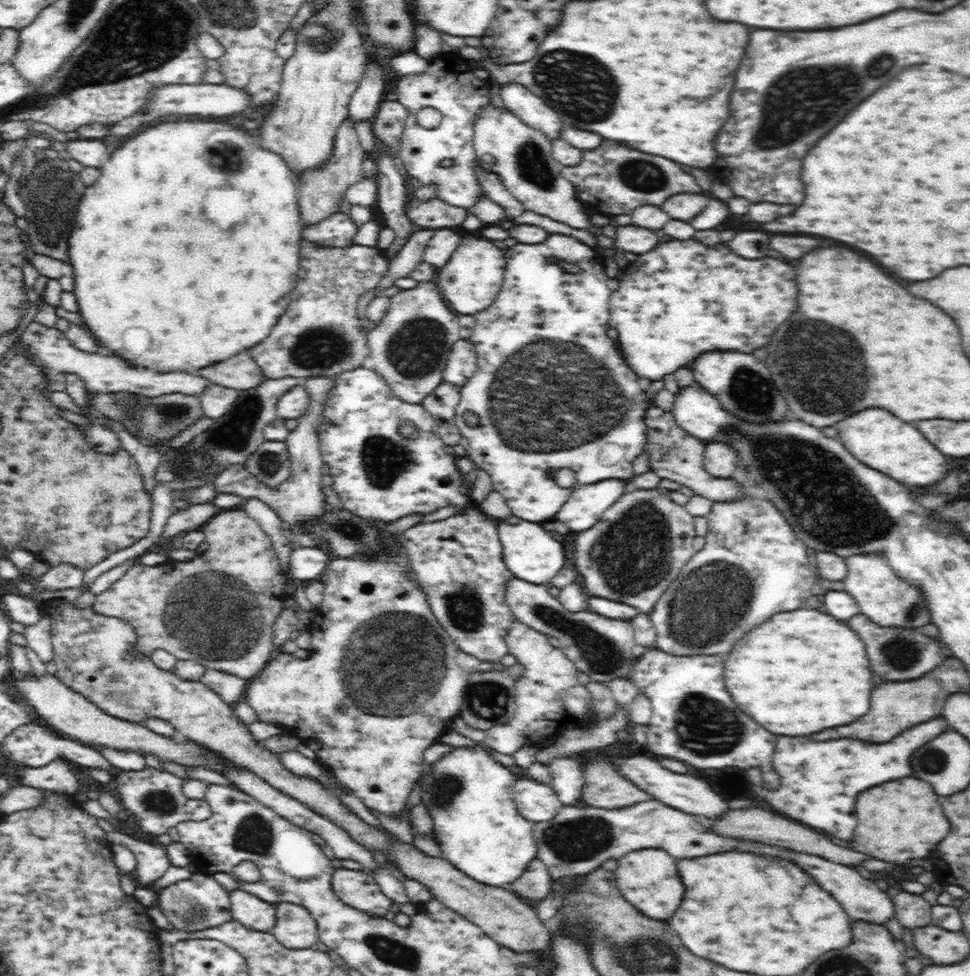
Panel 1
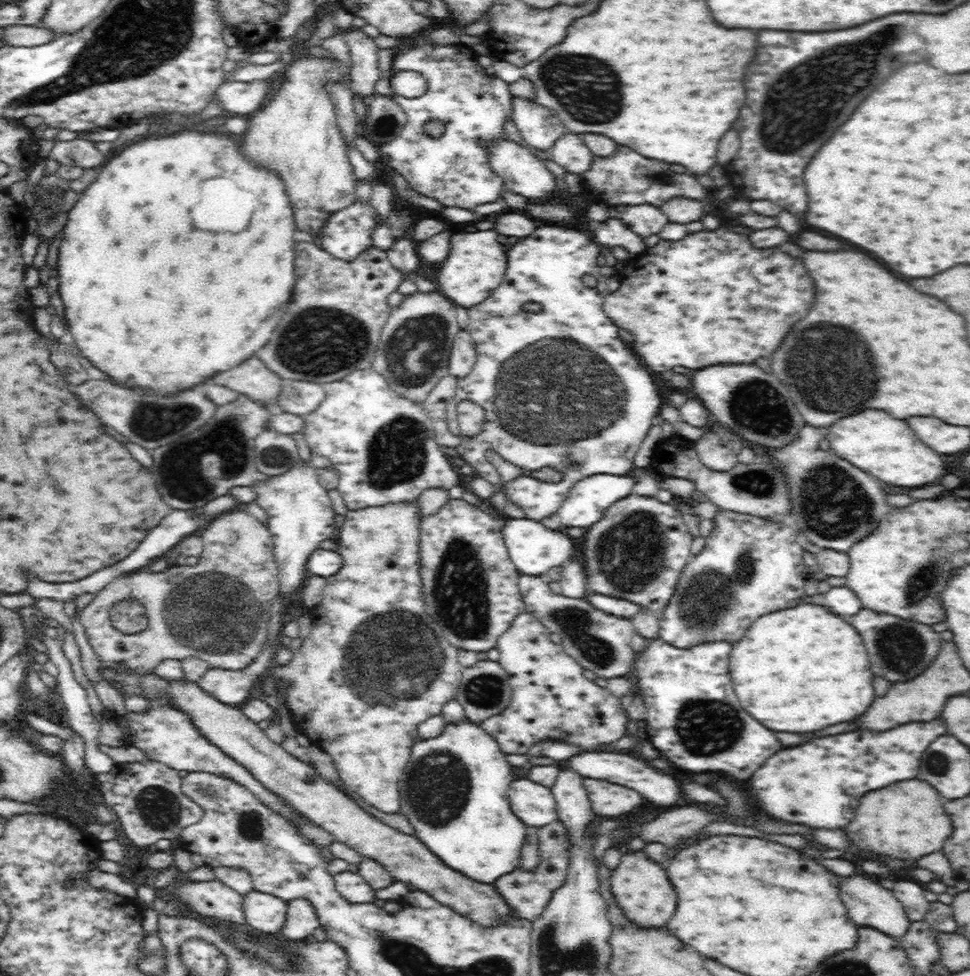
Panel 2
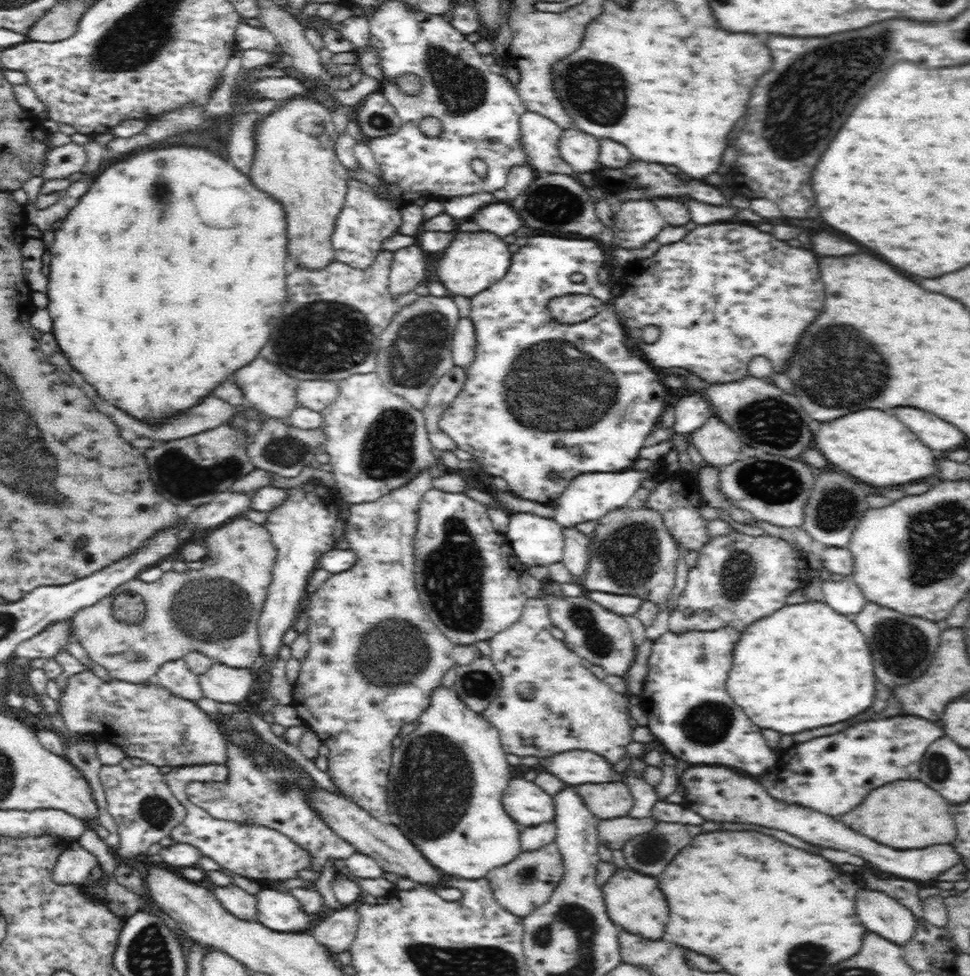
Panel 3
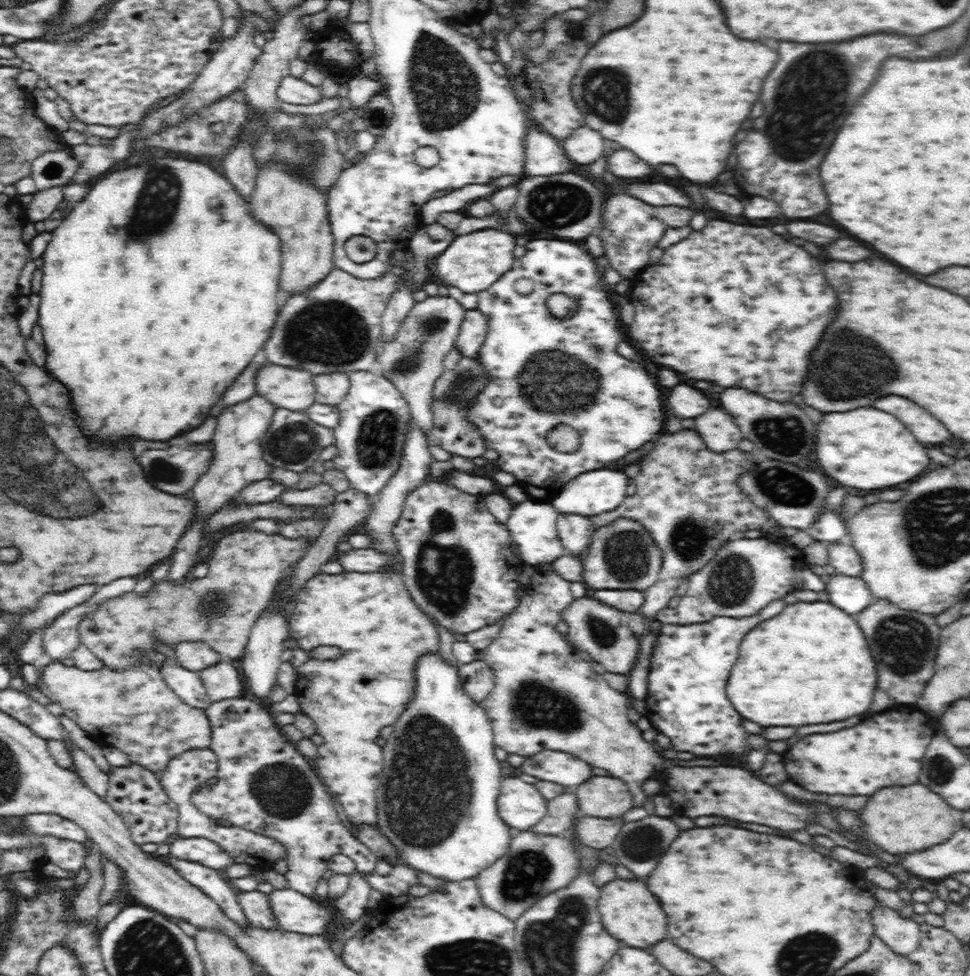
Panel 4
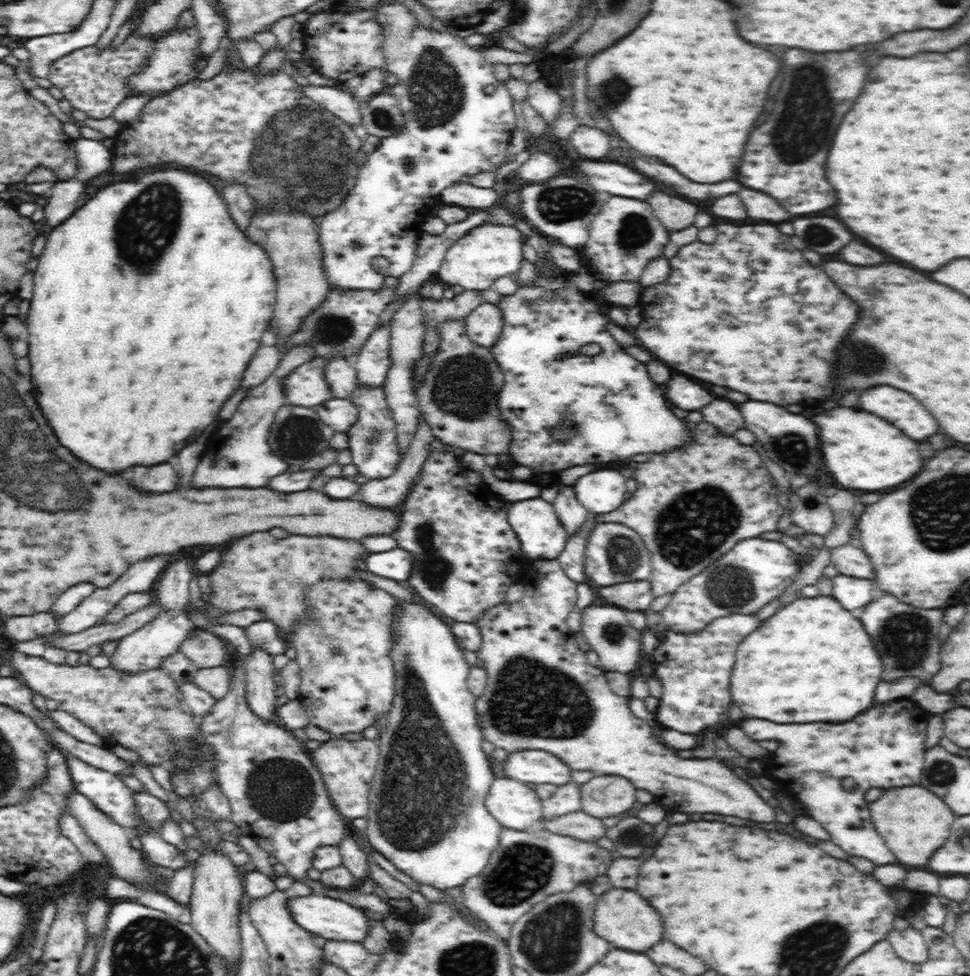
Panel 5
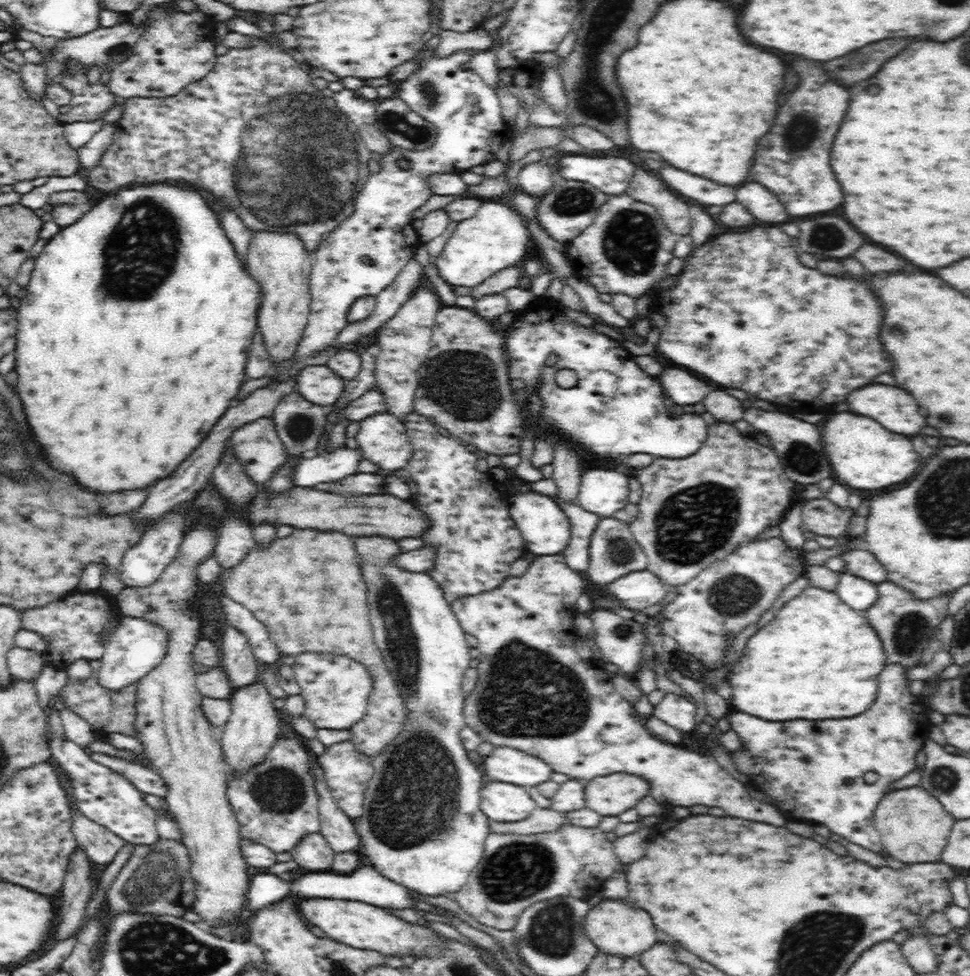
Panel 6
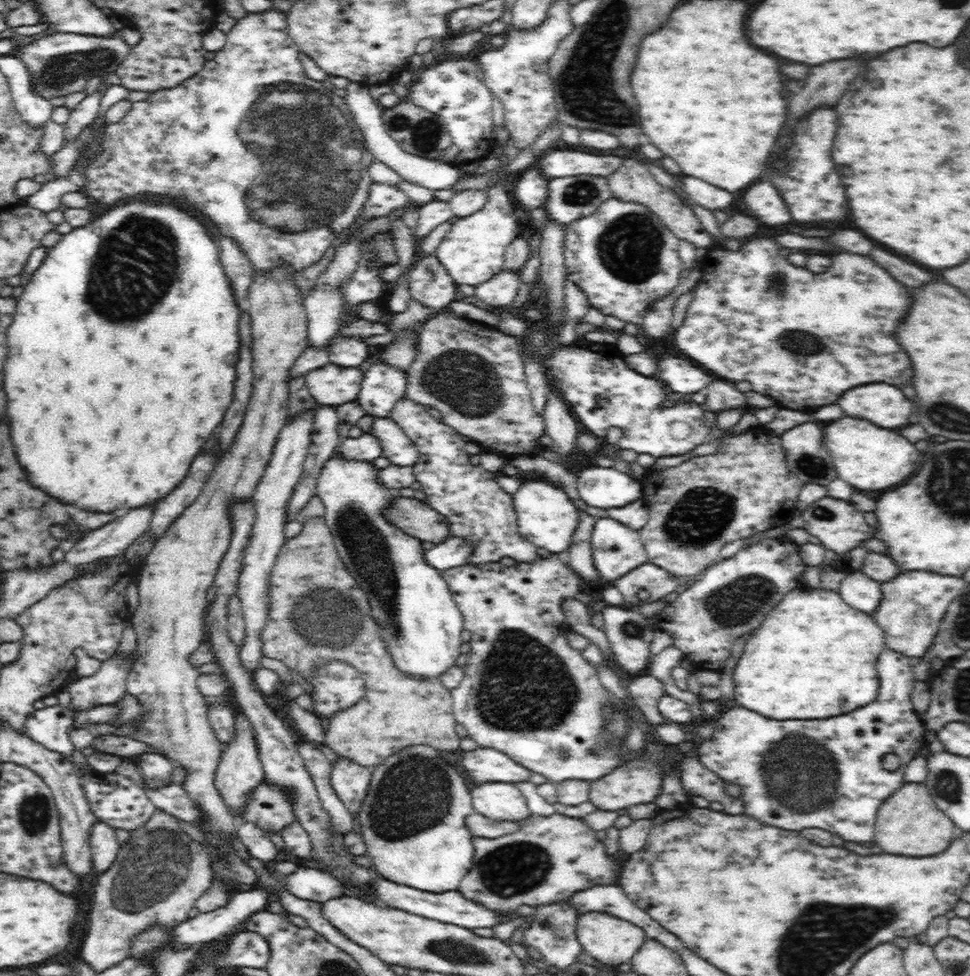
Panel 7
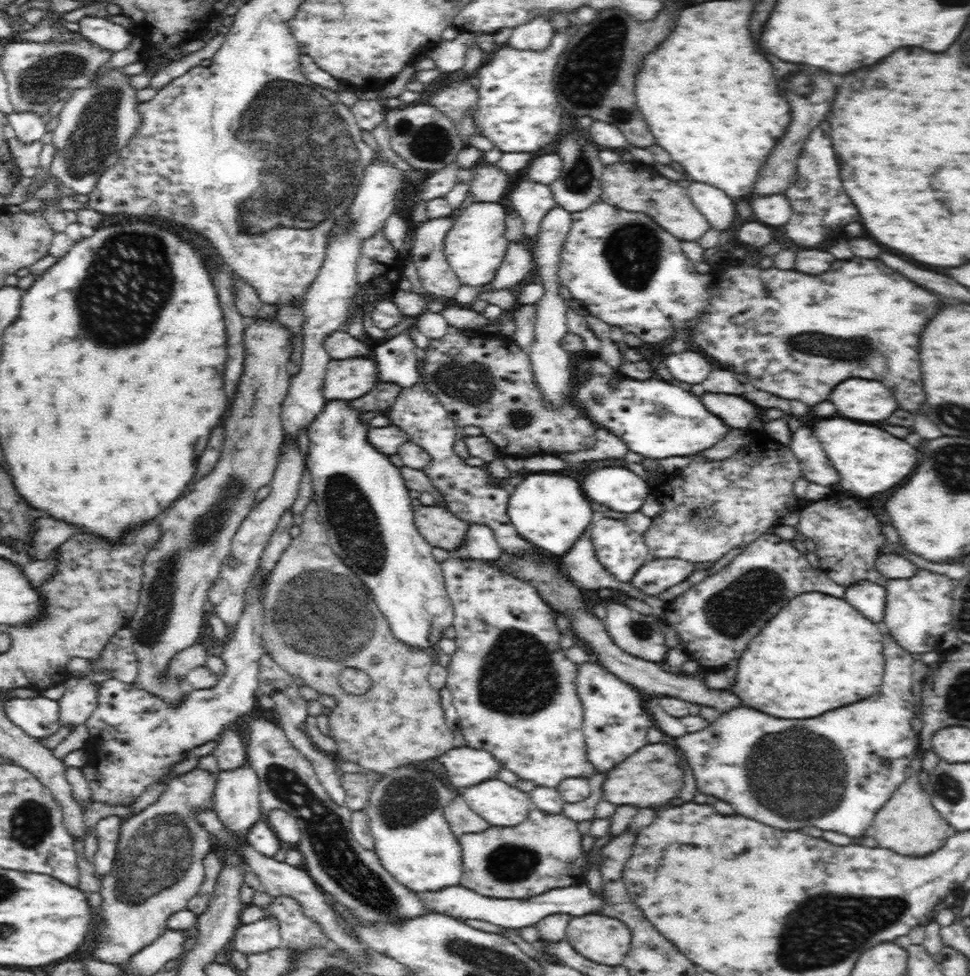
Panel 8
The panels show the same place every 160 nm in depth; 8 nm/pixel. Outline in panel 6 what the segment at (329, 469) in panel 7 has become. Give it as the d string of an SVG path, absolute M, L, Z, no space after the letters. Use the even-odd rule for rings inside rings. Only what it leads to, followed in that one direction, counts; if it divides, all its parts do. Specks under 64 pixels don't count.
M352 537L355 543L355 549L359 553L360 567L362 567L364 575L364 583L367 584L367 603L369 606L369 617L373 628L374 642L378 649L384 664L388 667L389 672L394 678L396 688L400 689L401 700L404 701L406 722L402 724L402 732L400 736L386 746L386 750L382 754L376 754L371 760L374 764L374 774L368 781L368 786L364 792L363 815L358 819L355 831L359 834L363 852L363 860L390 880L401 884L407 889L415 890L419 894L426 896L442 896L457 893L467 882L470 873L480 864L483 858L484 845L487 836L491 833L489 818L483 813L479 807L480 788L482 788L482 772L476 768L476 764L468 758L466 750L462 748L462 740L458 738L460 728L464 726L464 720L467 720L463 714L463 706L466 702L466 692L461 688L463 676L470 666L470 647L466 643L465 630L458 622L451 604L442 596L441 590L438 589L437 583L429 577L428 572L411 573L404 571L400 567L396 567L394 558L398 554L402 554L400 545L396 543L396 539L388 537Z

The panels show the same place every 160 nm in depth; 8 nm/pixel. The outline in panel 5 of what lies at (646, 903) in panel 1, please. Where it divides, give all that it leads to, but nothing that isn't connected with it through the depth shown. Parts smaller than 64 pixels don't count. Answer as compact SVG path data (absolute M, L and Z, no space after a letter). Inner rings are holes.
M612 887L597 898L594 911L594 933L616 949L632 950L644 954L662 940L664 926L658 912L646 904L647 899L636 890Z

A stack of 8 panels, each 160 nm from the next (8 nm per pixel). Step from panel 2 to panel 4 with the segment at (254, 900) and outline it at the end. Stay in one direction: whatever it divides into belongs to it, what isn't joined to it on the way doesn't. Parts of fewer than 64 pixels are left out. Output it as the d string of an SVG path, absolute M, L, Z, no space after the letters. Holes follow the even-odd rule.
M290 888L274 889L268 894L268 904L274 923L282 931L325 935L336 918L334 909Z

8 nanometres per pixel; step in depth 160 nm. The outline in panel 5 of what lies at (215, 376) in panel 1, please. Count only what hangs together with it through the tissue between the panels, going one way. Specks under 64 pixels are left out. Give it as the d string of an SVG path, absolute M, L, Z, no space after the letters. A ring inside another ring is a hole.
M312 358L294 368L281 380L285 404L312 409L334 398L332 389L324 378L327 358Z

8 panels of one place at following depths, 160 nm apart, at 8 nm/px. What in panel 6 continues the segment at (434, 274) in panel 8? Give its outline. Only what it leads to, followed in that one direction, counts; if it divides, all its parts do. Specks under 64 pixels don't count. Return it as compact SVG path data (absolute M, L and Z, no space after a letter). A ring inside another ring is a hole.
M424 278L414 289L413 295L376 332L375 342L381 348L376 358L376 390L388 406L386 411L398 417L400 422L406 422L408 414L415 410L412 404L420 390L417 374L420 365L428 356L432 340L431 328L435 325L436 315L442 306L444 305L440 302L440 297Z

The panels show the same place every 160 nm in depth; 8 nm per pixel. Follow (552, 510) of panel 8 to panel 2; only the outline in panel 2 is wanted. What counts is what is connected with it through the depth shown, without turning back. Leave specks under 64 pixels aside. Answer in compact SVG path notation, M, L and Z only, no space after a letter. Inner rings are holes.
M512 518L506 522L502 534L512 564L516 567L517 572L526 577L540 577L556 567L562 567L574 554L574 544L566 534L550 530L538 520Z

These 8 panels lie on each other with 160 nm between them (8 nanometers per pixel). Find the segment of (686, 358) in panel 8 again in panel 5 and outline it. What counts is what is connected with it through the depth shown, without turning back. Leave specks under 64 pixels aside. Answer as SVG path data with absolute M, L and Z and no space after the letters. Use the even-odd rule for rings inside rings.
M672 376L666 384L666 398L682 410L700 410L710 404L712 394L686 376Z

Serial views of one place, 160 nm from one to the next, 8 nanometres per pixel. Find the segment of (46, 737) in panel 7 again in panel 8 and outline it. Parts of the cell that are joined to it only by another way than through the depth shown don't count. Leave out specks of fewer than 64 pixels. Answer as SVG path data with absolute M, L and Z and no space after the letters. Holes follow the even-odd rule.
M38 695L33 698L12 698L3 701L3 705L8 719L34 738L46 738L60 728L58 701Z

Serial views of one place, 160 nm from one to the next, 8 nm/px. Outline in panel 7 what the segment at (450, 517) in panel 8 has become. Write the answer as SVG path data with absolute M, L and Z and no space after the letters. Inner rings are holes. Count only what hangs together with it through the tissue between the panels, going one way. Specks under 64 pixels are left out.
M396 496L382 510L384 521L423 542L435 545L449 537L449 523L430 506L425 506L419 497Z

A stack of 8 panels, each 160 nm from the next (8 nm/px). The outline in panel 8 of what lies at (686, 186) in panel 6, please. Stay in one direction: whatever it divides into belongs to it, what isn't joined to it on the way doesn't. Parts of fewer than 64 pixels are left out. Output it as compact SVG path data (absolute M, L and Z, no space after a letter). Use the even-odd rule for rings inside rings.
M692 182L687 189L694 206L702 210L712 228L716 228L717 231L732 228L730 224L734 222L736 212L734 200L730 196L726 196L719 188L702 182Z

